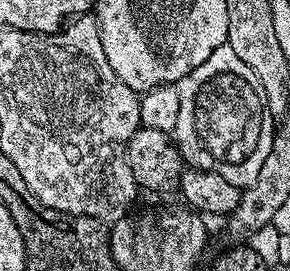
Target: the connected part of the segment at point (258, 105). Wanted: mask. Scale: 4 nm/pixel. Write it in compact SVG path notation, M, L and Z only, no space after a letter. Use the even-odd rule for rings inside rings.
M228 45L215 48L199 68L176 83L179 114L171 134L190 167L210 170L239 187L252 186L273 150L273 126L267 119L259 76Z

